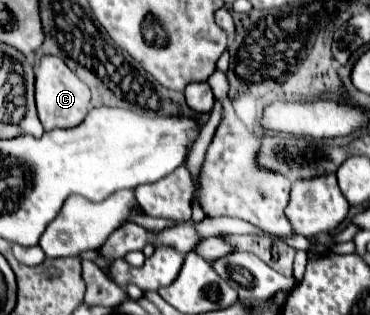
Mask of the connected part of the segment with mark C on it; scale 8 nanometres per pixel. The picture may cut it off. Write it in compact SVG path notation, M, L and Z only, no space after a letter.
M44 55L40 59L40 65L34 69L36 75L36 107L38 107L38 117L44 125L44 131L52 131L56 127L60 129L70 129L82 119L86 119L88 109L90 109L90 89L66 67L62 59L56 55Z

